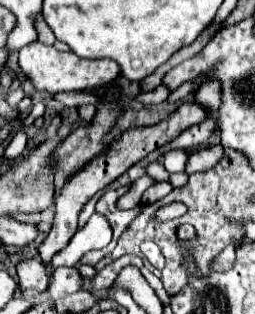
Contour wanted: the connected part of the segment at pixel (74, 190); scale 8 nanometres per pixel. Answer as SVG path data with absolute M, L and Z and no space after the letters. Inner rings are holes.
M185 102L183 106L179 106L177 112L173 112L167 120L155 124L155 126L147 126L147 128L129 128L127 132L123 132L119 136L119 140L109 148L105 150L103 154L99 154L97 158L93 158L93 162L89 162L89 166L85 166L85 170L77 172L73 178L69 178L65 182L65 186L61 188L61 194L55 196L55 222L53 222L53 228L51 232L47 234L47 238L43 240L43 244L39 246L39 256L43 260L43 264L47 266L49 272L53 272L53 266L51 266L51 258L63 250L69 240L73 238L73 234L77 232L77 216L81 212L81 208L85 206L85 202L99 190L103 190L105 186L109 186L115 178L119 178L125 170L129 170L129 166L133 166L135 162L139 162L141 158L145 158L149 152L153 152L155 148L171 142L173 138L177 138L185 128L193 126L193 124L199 124L203 120L207 120L209 114L197 104L197 102Z

